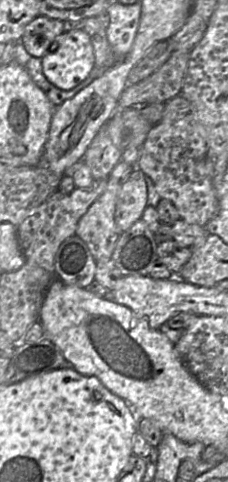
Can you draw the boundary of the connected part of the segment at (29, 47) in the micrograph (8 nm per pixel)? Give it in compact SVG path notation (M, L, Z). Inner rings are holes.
M38 16L25 26L21 42L31 56L42 58L55 38L64 31L63 21L47 16Z

